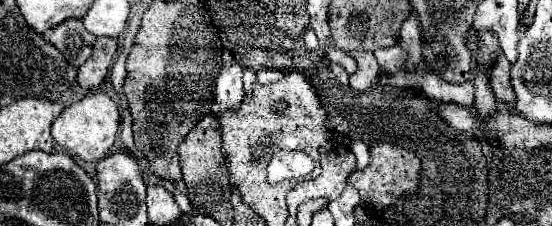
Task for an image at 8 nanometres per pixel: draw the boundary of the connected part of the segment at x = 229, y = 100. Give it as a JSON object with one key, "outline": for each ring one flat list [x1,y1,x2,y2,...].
{"outline":[[232,61,220,69,220,75,216,79,214,89,214,105,220,107,220,111,226,109,238,109,238,105,244,99,244,87,242,87,242,69,240,63]]}

